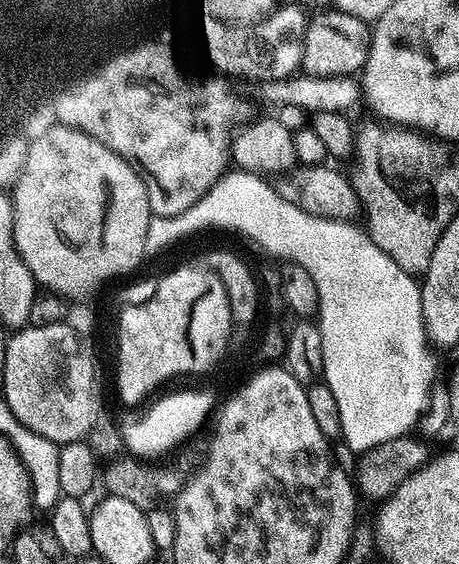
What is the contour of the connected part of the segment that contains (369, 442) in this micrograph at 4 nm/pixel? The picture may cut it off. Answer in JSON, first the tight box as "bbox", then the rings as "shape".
{"bbox":[152,171,437,455],"shape":[[[228,171],[219,177],[194,207],[159,222],[159,231],[152,231],[152,245],[171,241],[180,233],[196,229],[210,221],[216,225],[241,226],[253,236],[266,243],[266,251],[274,251],[277,259],[291,259],[295,264],[306,267],[318,287],[318,324],[322,335],[322,379],[334,391],[338,403],[340,437],[358,455],[392,439],[409,436],[412,428],[421,424],[428,412],[430,394],[437,384],[436,357],[432,354],[428,330],[424,326],[423,305],[420,302],[420,285],[413,274],[402,271],[382,247],[374,244],[363,228],[351,220],[336,221],[333,217],[319,217],[302,211],[294,203],[286,203],[258,173]]]}

